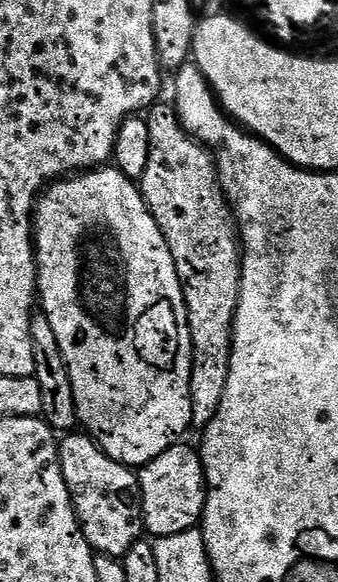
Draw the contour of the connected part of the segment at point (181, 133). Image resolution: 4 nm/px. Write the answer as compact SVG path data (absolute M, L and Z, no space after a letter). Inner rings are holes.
M156 104L146 111L145 117L149 128L149 164L145 164L141 189L153 220L157 220L157 228L161 228L161 236L165 236L165 244L169 244L169 252L173 252L177 276L183 285L187 319L191 325L191 421L202 428L213 420L221 396L225 396L225 384L231 371L231 333L243 267L241 239L231 203L219 183L214 154L188 134L179 122L174 105Z

